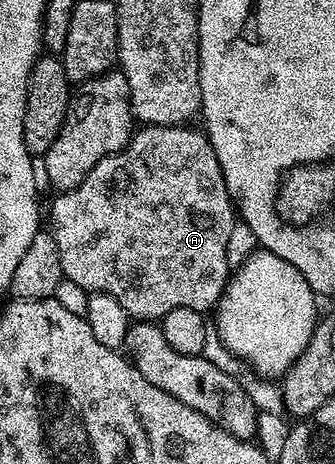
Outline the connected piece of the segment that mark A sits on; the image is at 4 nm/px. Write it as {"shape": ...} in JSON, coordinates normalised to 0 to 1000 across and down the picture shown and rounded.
{"shape":[[[424,269],[388,297],[388,306],[352,330],[322,334],[263,369],[251,394],[221,407],[170,418],[173,425],[149,442],[146,502],[167,515],[167,532],[179,541],[179,575],[194,603],[239,610],[266,634],[307,631],[346,644],[388,688],[469,694],[501,670],[525,662],[573,662],[573,670],[612,677],[636,668],[663,640],[675,610],[693,595],[693,575],[681,567],[681,506],[693,506],[693,489],[704,481],[699,435],[681,420],[681,403],[669,394],[669,377],[657,369],[657,351],[624,295],[600,276],[567,278],[555,269]]]}

